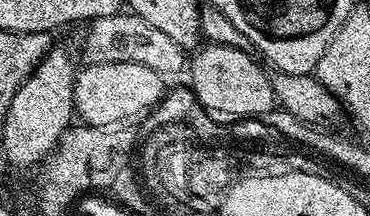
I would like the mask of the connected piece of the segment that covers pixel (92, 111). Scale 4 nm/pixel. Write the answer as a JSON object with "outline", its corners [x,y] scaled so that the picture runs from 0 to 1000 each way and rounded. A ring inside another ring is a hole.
{"outline":[[[384,292],[230,296],[224,315],[205,338],[195,417],[203,537],[230,579],[324,579],[343,542],[397,528],[449,426],[446,361]]]}

